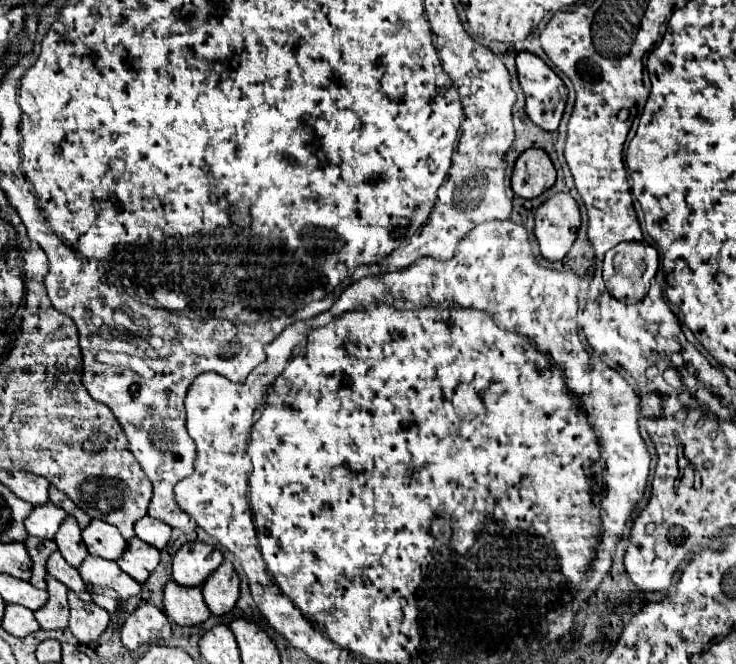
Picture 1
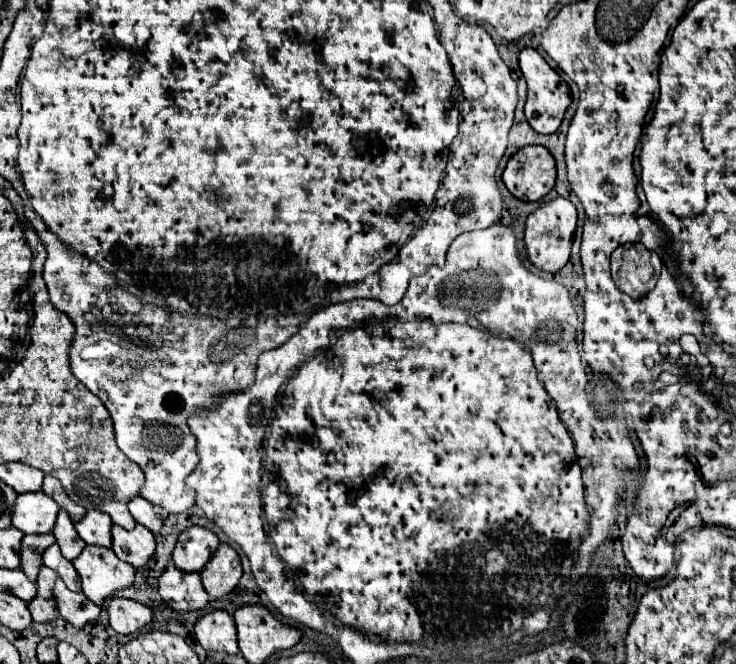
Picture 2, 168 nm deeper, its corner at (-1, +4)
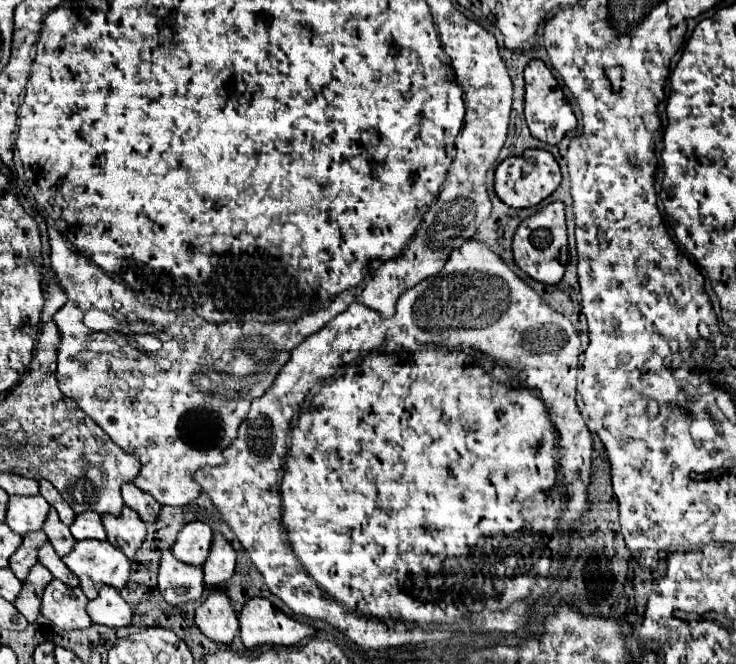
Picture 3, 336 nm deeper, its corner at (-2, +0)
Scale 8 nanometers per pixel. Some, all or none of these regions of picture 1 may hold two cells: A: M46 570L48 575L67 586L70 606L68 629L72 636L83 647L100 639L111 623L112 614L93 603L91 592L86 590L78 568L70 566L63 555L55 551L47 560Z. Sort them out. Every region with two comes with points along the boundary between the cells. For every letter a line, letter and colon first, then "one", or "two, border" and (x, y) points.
A: two, border (68, 590), (74, 591), (85, 601), (92, 602)

